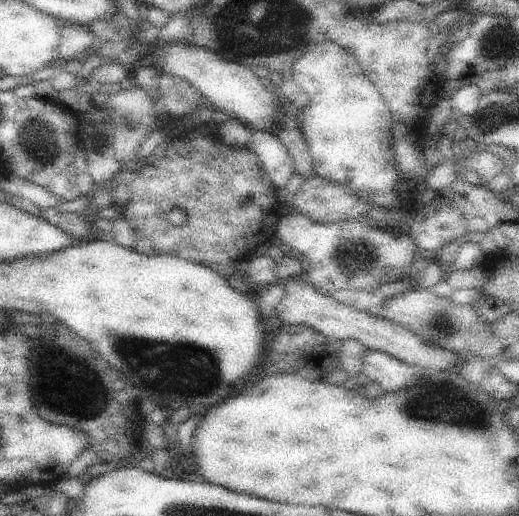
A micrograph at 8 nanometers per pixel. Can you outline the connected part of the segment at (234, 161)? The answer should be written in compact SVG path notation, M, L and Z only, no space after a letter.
M200 135L194 140L169 140L167 144L159 150L159 153L156 153L154 157L149 160L145 168L141 168L140 172L137 173L137 177L128 185L128 189L131 191L131 200L126 204L127 210L125 210L125 218L129 221L133 230L135 230L136 237L132 246L135 250L149 256L177 255L178 257L208 266L226 279L228 279L231 274L241 272L241 266L245 266L254 252L275 235L276 224L280 217L280 209L282 206L277 196L277 188L275 188L270 178L265 174L259 157L255 153L252 153L247 147L236 149L235 147L226 145L221 138L209 138Z

